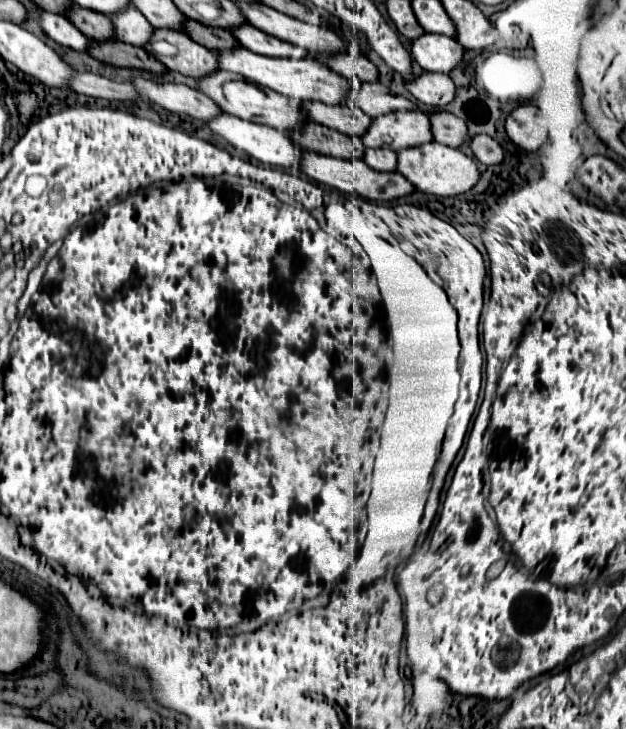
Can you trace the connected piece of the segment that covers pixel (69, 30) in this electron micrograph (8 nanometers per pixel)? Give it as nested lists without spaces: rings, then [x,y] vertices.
[[[43,11],[41,13],[41,27],[53,41],[57,41],[65,47],[71,47],[75,51],[87,51],[89,39],[67,17]]]

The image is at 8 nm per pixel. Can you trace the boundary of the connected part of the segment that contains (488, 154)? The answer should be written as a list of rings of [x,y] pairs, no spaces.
[[[477,135],[471,139],[471,149],[483,165],[499,165],[505,161],[505,149],[487,135]]]

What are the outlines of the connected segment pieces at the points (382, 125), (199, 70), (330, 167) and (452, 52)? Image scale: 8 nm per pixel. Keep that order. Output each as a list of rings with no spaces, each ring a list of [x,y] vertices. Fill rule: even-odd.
[[[395,111],[373,119],[373,125],[361,137],[365,147],[373,149],[409,149],[433,141],[429,117],[417,111]]]
[[[155,29],[155,35],[151,43],[145,47],[153,57],[157,57],[167,69],[179,71],[193,79],[203,79],[203,75],[211,75],[211,71],[219,69],[219,63],[215,63],[215,53],[207,47],[195,43],[193,39],[187,39],[187,35],[169,31],[169,29]],[[167,41],[179,49],[177,55],[163,55],[155,49],[157,43]]]
[[[303,153],[301,161],[299,161],[299,169],[319,181],[319,183],[325,183],[329,187],[338,189],[339,191],[347,191],[347,181],[349,185],[353,187],[355,193],[359,193],[359,196],[363,199],[369,199],[369,201],[393,201],[393,199],[399,199],[399,197],[405,197],[405,195],[411,195],[415,191],[415,187],[403,179],[403,175],[399,173],[381,173],[381,171],[375,171],[371,167],[367,167],[367,163],[363,161],[347,161],[347,159],[335,159],[335,157],[327,157],[327,155],[319,155],[319,153]]]
[[[427,33],[413,41],[411,55],[413,55],[413,61],[421,65],[425,71],[449,73],[451,69],[463,63],[465,47],[457,43],[453,37]]]

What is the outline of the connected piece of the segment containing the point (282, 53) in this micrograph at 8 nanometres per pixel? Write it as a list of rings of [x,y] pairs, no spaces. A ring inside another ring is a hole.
[[[241,25],[239,29],[233,31],[233,35],[237,37],[237,41],[247,47],[249,51],[255,51],[257,55],[271,55],[271,57],[293,57],[293,59],[303,59],[309,56],[308,51],[279,41],[277,37],[271,37],[259,29],[255,29],[253,25]]]

